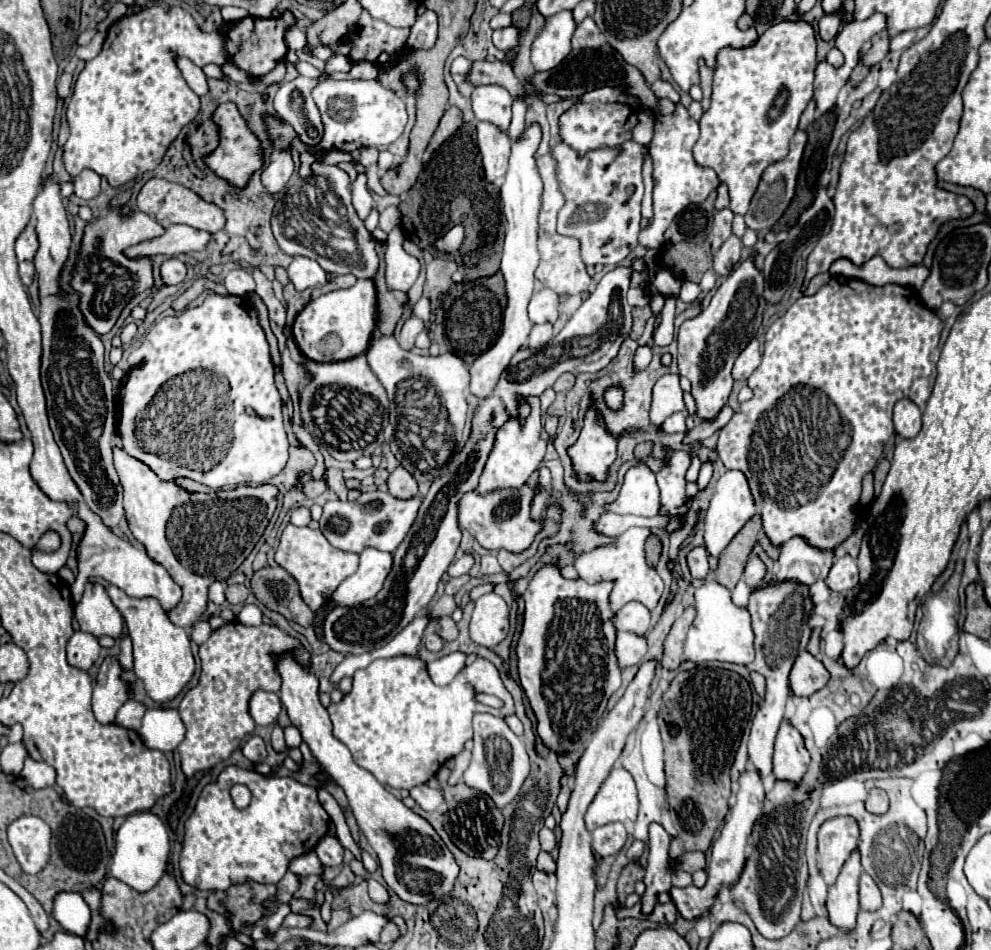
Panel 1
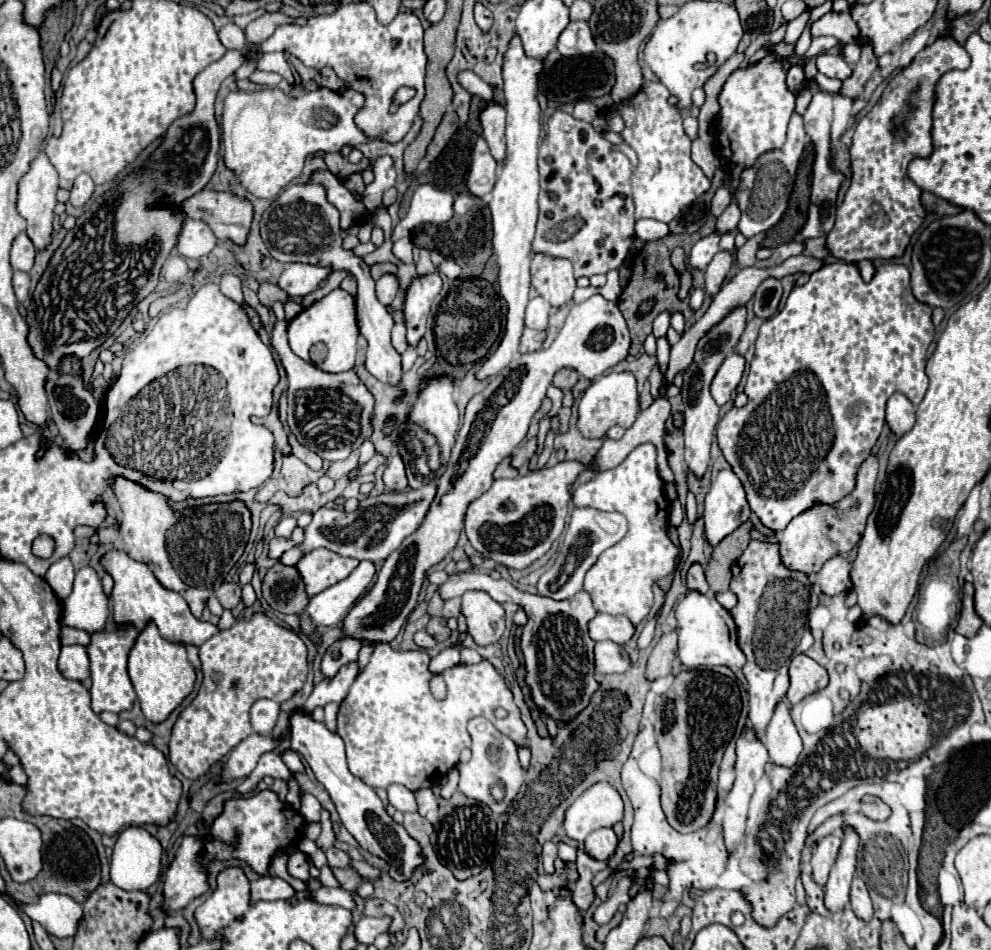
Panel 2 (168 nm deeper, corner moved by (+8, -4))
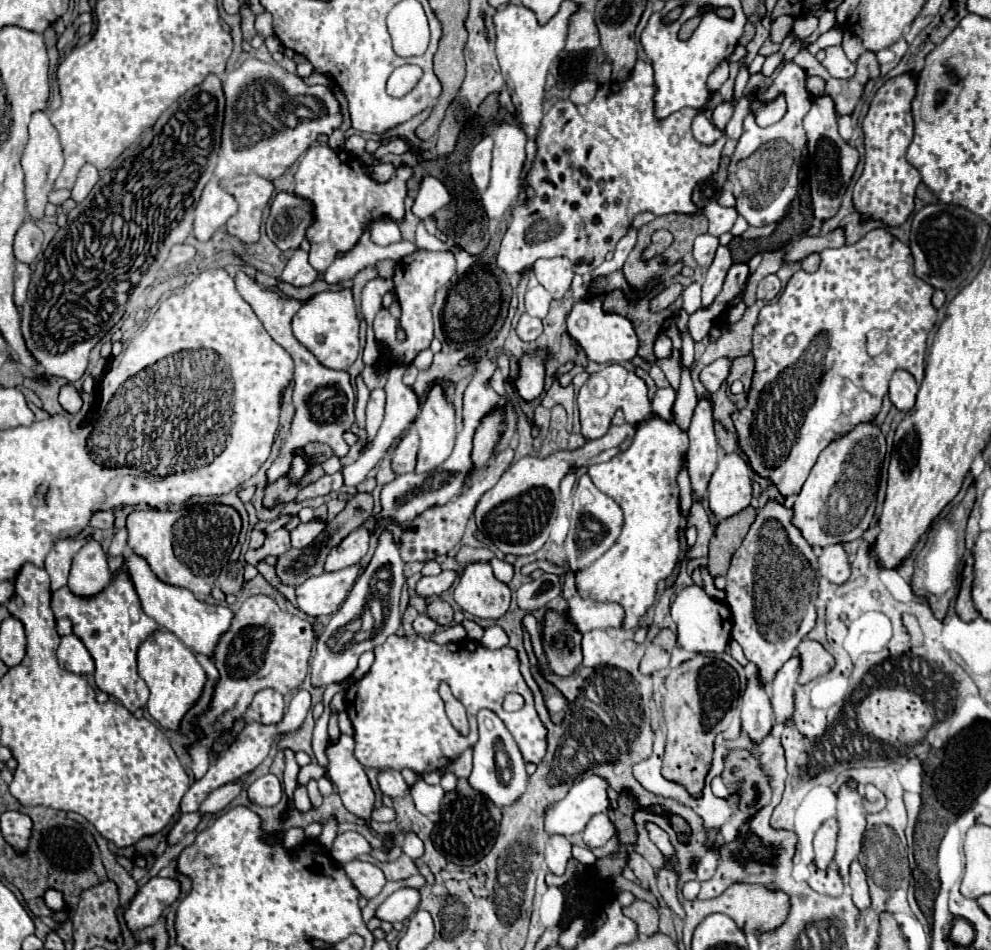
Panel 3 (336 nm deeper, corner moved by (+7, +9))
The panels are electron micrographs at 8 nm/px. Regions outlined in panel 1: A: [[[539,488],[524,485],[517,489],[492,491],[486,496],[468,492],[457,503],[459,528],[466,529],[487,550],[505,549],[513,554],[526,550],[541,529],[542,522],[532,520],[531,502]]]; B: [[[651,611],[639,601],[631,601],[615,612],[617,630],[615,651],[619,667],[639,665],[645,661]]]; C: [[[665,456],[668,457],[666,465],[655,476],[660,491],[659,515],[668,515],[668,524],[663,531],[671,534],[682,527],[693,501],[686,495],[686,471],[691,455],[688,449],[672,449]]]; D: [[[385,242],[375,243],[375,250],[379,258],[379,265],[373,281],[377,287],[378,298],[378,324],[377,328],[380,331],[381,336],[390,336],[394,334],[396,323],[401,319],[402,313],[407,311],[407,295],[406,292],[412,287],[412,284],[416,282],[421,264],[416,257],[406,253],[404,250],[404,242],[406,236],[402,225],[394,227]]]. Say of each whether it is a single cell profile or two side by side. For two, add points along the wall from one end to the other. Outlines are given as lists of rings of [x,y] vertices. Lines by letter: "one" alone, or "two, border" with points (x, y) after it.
A: one
B: two, border (617, 632), (628, 630), (642, 635), (646, 632)
C: one
D: two, border (385, 242), (384, 280), (391, 289), (403, 290), (405, 292)

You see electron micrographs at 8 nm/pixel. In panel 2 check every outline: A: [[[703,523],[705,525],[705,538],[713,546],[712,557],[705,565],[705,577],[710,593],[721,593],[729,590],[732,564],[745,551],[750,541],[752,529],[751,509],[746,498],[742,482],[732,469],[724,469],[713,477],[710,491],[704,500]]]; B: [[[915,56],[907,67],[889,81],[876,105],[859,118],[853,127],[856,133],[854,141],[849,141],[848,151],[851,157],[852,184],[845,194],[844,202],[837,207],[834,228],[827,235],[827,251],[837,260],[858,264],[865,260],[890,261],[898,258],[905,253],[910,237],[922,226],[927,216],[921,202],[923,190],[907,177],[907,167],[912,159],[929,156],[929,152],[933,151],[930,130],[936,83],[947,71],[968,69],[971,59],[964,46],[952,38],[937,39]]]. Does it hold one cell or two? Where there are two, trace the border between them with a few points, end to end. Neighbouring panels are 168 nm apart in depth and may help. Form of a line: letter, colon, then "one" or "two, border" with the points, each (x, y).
A: two, border (749, 520), (745, 521), (713, 546)
B: one

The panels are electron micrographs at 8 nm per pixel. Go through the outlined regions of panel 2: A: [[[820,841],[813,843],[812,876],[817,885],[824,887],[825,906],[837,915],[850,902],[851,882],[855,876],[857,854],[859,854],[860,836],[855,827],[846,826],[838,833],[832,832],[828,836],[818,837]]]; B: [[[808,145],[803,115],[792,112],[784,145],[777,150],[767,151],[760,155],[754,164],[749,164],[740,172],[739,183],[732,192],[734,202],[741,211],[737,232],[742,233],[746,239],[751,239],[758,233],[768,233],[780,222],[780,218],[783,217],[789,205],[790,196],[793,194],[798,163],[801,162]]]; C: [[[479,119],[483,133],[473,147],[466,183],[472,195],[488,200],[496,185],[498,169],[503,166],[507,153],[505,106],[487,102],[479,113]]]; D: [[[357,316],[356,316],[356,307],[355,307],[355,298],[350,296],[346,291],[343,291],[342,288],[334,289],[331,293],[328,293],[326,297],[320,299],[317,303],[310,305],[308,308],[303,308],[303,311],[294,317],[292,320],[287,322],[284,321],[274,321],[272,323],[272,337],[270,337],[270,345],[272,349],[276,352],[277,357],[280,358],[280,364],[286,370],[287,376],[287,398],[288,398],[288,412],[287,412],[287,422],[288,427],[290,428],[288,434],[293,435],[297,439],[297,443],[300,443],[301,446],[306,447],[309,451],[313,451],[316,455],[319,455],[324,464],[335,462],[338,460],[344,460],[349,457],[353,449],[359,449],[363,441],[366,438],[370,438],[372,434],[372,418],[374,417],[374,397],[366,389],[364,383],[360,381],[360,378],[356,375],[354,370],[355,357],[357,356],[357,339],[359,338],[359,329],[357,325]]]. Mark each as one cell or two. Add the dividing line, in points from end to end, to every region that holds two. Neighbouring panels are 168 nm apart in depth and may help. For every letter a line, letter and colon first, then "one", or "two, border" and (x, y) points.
A: two, border (839, 833), (840, 846), (828, 873), (825, 886)
B: one
C: two, border (483, 135), (491, 157), (500, 166)
D: two, border (289, 322), (286, 329), (289, 347), (301, 358), (328, 372), (353, 369)

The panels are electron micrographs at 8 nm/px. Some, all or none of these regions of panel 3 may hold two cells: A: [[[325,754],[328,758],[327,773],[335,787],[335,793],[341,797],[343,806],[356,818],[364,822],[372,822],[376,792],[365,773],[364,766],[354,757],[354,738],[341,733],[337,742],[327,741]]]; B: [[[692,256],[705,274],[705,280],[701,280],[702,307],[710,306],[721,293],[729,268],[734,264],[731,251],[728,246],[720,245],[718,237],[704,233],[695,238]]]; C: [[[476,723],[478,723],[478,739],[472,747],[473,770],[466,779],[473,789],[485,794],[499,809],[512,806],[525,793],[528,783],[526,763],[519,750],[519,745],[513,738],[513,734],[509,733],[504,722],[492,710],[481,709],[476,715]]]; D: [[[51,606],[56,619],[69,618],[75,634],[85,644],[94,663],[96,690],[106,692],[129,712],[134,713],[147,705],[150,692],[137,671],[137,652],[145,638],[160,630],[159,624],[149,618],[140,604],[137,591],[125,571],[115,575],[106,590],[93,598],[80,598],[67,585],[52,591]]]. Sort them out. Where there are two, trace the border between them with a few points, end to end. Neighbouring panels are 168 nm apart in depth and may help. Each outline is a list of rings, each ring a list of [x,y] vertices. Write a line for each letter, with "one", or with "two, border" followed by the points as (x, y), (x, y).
A: one
B: two, border (720, 245), (712, 257), (712, 262), (704, 271)
C: one
D: one

